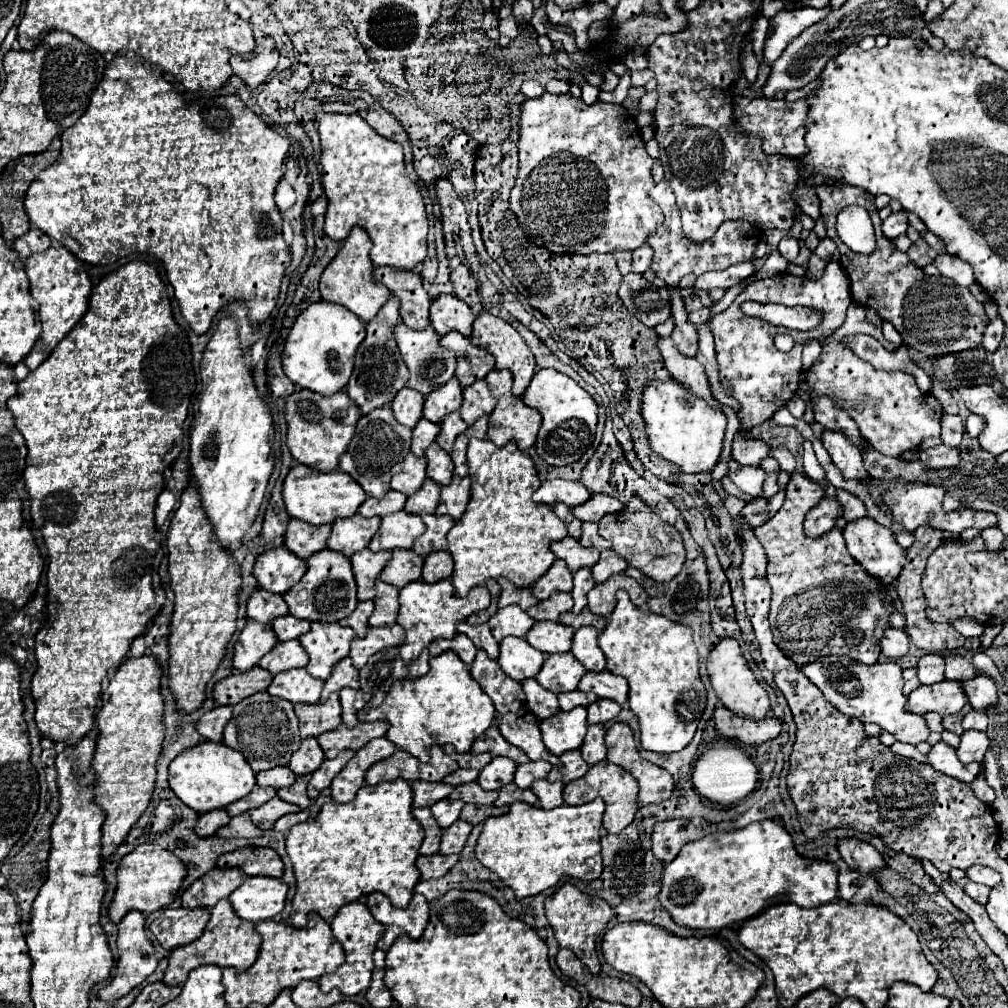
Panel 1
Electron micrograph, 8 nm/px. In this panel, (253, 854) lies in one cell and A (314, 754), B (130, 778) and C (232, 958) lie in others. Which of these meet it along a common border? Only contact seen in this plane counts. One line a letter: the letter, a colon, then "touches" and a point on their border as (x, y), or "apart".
A: apart
B: apart
C: apart

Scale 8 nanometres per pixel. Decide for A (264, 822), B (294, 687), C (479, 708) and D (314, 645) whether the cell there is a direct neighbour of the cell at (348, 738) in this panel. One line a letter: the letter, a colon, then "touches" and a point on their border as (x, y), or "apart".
A: apart
B: apart
C: touches (377, 720)
D: apart

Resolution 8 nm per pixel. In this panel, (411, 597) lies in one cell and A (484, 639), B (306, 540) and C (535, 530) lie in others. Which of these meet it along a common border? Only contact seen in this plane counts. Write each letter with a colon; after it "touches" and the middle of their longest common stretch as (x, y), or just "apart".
A: touches (456, 624)
B: apart
C: touches (464, 595)

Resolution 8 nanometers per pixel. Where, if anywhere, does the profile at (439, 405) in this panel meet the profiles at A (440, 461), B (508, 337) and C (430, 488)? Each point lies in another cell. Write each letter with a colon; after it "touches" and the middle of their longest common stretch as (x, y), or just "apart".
A: apart
B: apart
C: apart

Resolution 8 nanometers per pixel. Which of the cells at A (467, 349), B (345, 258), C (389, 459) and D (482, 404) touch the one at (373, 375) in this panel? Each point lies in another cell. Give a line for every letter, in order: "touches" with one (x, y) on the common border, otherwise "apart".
A: apart
B: touches (378, 310)
C: touches (375, 408)
D: apart

